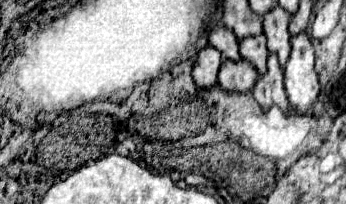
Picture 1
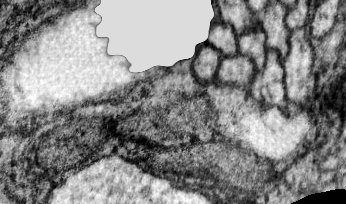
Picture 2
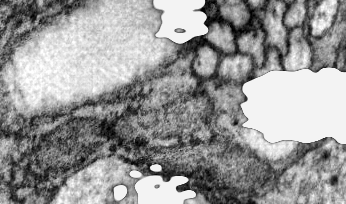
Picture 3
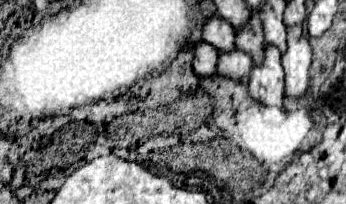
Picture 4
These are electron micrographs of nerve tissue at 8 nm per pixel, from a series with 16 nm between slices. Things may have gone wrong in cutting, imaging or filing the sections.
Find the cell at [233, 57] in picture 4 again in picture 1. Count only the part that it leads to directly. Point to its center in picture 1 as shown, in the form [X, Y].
[240, 77]

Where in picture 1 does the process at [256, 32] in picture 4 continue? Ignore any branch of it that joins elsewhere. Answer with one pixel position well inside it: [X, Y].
[255, 48]

